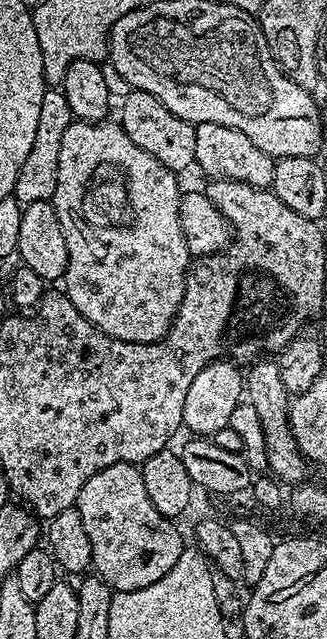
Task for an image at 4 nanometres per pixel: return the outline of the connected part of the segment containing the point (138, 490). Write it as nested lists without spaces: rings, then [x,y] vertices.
[[[121,461],[112,467],[104,467],[104,471],[96,471],[84,487],[80,487],[76,506],[80,519],[84,519],[84,531],[88,531],[88,539],[92,542],[93,572],[109,583],[111,590],[140,591],[140,587],[149,587],[156,579],[164,579],[176,559],[180,559],[184,542],[182,533],[171,518],[160,515],[156,507],[152,507],[152,499],[148,499],[148,491],[144,487],[144,479],[139,466],[129,465]]]

